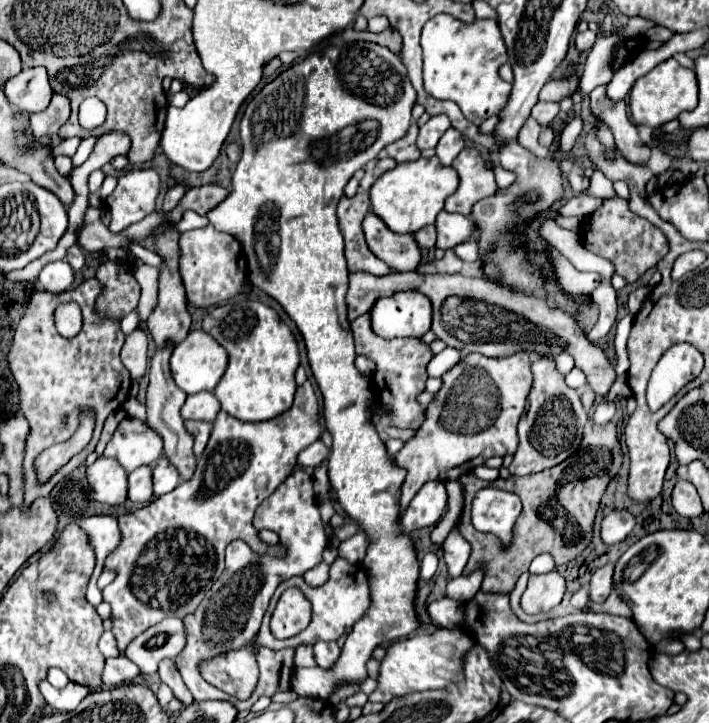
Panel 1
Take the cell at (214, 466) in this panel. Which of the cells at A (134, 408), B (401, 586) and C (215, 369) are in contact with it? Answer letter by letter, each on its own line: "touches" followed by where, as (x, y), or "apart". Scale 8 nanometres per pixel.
A: apart
B: touches (321, 418)
C: apart

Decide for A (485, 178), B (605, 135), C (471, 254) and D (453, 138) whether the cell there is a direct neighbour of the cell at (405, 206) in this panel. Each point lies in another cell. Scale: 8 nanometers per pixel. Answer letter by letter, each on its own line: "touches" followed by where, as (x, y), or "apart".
A: touches (456, 187)
B: apart
C: apart
D: touches (441, 162)

